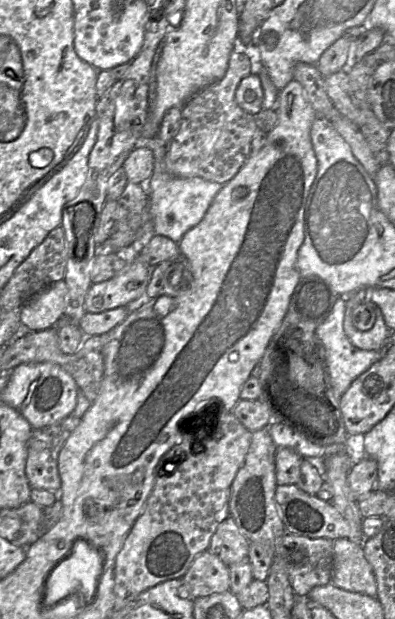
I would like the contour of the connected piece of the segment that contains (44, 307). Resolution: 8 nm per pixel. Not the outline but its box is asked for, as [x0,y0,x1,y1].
[21,280,67,331]

